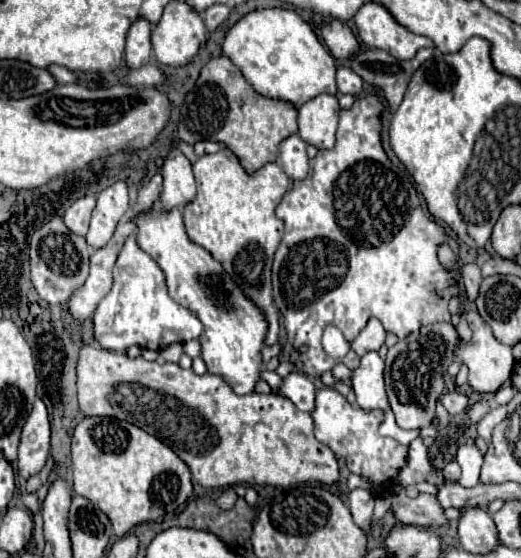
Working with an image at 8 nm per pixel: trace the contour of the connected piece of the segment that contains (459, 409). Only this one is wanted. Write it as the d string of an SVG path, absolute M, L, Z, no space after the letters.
M452 392L452 394L444 394L442 398L440 398L440 402L444 404L444 408L448 410L448 414L452 414L452 416L458 416L458 414L464 414L464 412L468 412L468 398L464 396L464 394L460 394L460 392Z

